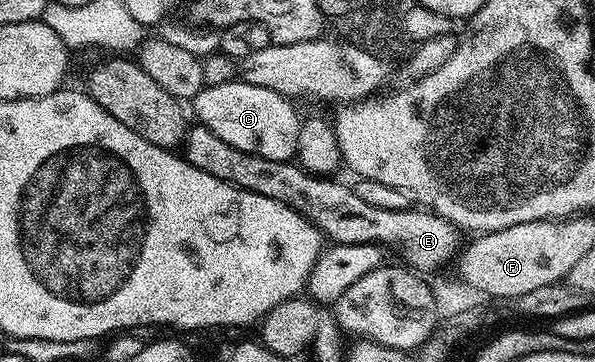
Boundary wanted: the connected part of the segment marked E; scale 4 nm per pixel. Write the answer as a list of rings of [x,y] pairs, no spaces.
[[[196,124],[188,128],[185,156],[189,164],[205,171],[205,175],[213,175],[213,179],[235,185],[238,189],[253,191],[257,195],[265,195],[265,199],[277,199],[277,203],[285,203],[311,222],[328,242],[337,245],[365,243],[378,245],[387,251],[392,249],[399,253],[398,260],[404,266],[423,275],[441,268],[451,256],[454,258],[460,252],[460,230],[444,217],[419,207],[373,207],[373,203],[365,203],[365,199],[361,199],[361,195],[357,195],[350,184],[342,185],[335,181],[339,179],[316,177],[304,171],[294,160],[261,159],[255,153],[237,151],[237,147],[229,147],[225,139],[217,139],[217,135],[213,135],[213,131],[204,125]]]

